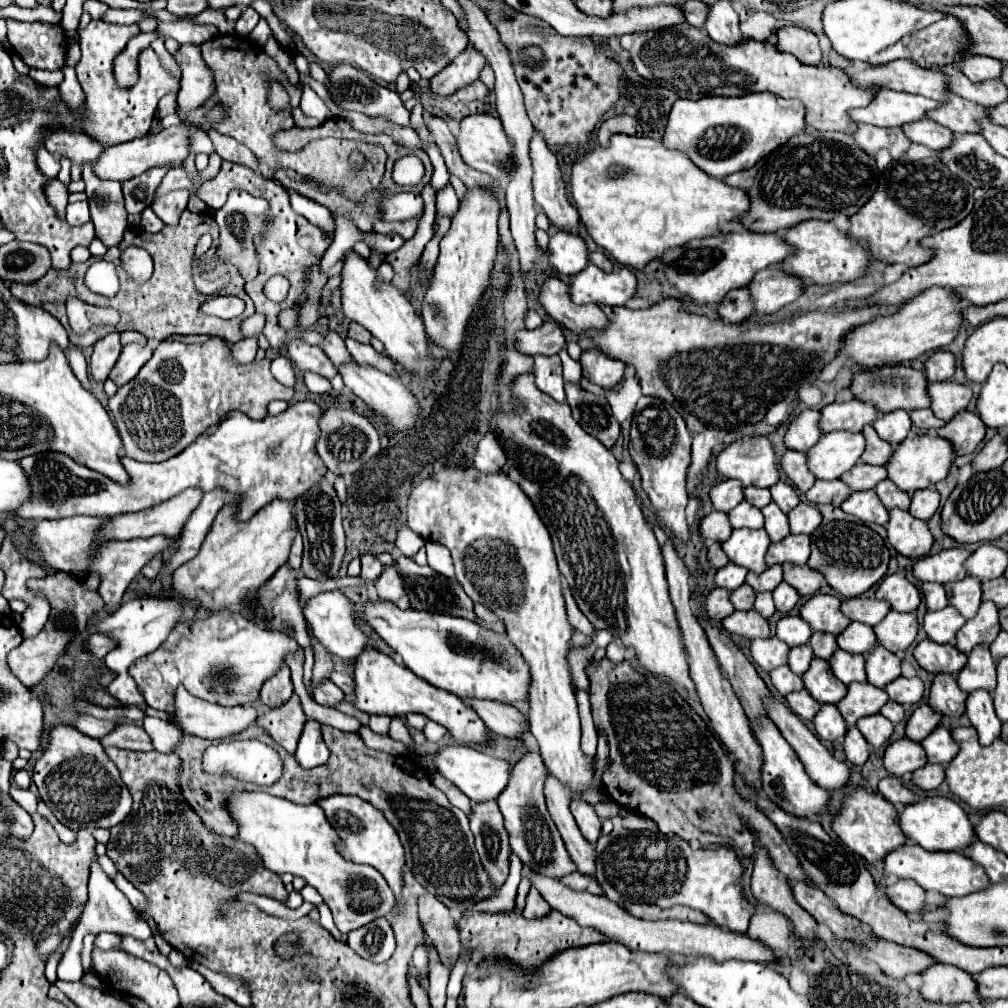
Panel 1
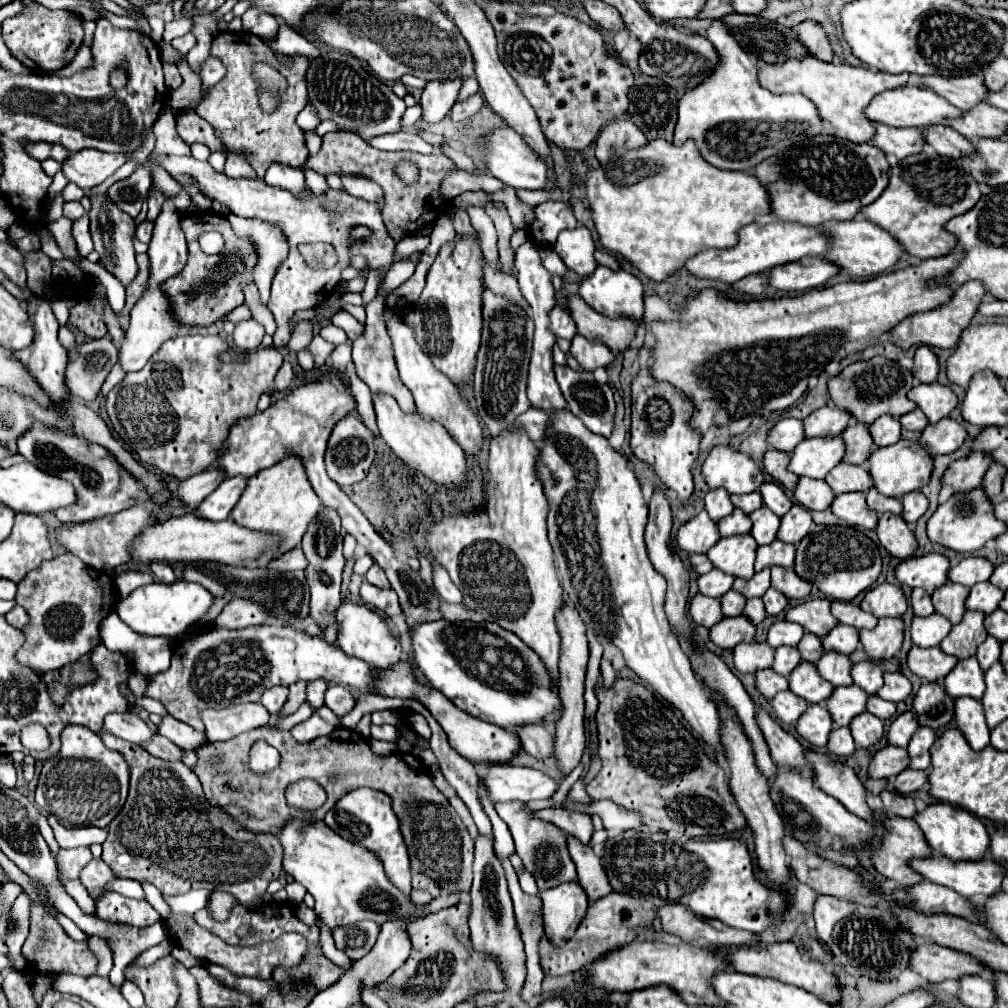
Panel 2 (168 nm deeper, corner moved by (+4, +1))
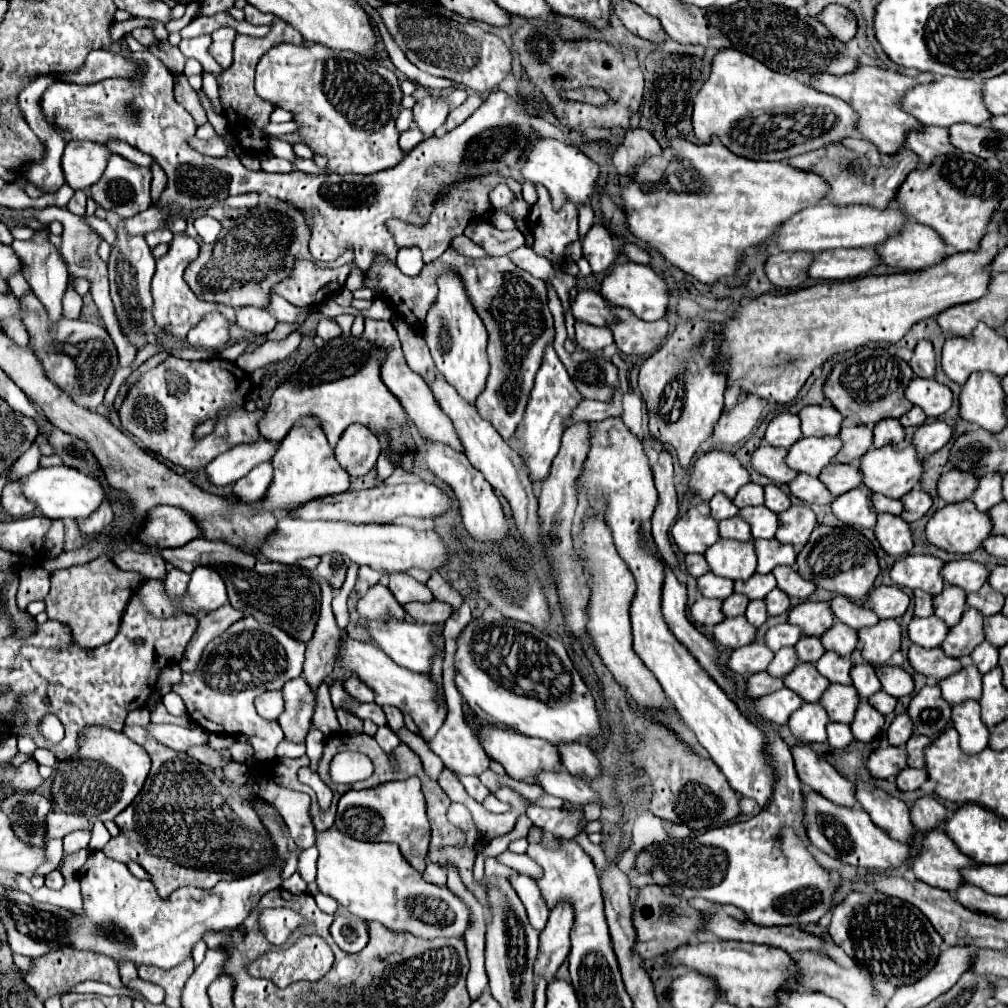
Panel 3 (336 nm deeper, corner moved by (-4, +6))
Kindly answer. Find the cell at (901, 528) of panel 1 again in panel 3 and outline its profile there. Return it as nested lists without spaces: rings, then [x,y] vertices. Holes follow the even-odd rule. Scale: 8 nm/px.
[[[878,514],[878,522],[874,526],[874,536],[880,542],[882,550],[892,556],[902,556],[912,550],[912,536],[908,524],[900,516]]]

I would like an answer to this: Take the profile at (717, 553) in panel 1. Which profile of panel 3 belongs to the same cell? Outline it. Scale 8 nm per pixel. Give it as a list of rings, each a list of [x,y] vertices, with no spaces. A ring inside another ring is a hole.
[[[688,554],[684,562],[686,562],[688,574],[692,574],[694,578],[700,578],[702,574],[708,572],[708,564],[706,564],[706,560],[704,560],[702,554]]]

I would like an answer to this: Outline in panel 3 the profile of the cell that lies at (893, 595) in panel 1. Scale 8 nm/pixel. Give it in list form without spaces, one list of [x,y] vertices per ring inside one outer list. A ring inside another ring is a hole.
[[[878,586],[868,594],[864,608],[876,612],[878,618],[900,618],[910,604],[910,598],[898,586]]]

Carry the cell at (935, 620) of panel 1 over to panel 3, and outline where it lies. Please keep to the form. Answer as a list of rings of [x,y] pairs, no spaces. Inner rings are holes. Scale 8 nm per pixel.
[[[928,616],[928,618],[912,618],[912,622],[908,624],[908,638],[910,642],[922,646],[922,648],[936,648],[942,644],[942,640],[948,634],[948,626],[936,618],[936,616]]]

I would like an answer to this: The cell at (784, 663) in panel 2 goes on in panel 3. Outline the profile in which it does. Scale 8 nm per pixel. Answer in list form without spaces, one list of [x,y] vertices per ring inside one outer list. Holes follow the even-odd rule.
[[[784,648],[784,650],[778,650],[774,654],[774,660],[768,664],[766,672],[774,678],[784,678],[786,674],[790,674],[794,670],[796,664],[798,664],[796,650],[794,648]]]

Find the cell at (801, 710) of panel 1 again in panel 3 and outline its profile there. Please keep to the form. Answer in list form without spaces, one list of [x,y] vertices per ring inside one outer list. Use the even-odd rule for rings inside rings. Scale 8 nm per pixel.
[[[788,688],[762,696],[760,700],[754,702],[756,714],[762,720],[772,722],[772,724],[786,724],[792,710],[798,710],[800,706],[802,706],[802,698],[798,698],[798,694],[794,694]]]

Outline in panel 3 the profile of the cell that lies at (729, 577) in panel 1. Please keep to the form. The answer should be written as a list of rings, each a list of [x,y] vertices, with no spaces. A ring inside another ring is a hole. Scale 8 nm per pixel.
[[[704,574],[698,578],[698,590],[706,598],[718,598],[724,600],[734,592],[734,582],[728,578],[720,578],[714,574]]]

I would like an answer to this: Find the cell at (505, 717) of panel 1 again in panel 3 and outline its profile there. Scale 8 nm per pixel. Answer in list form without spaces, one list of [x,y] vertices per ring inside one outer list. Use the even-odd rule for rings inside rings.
[[[566,744],[558,746],[560,758],[564,762],[564,768],[580,778],[598,778],[602,774],[600,760],[586,744]]]

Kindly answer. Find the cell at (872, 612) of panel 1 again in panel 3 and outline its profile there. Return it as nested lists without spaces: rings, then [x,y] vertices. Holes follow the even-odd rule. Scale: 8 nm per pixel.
[[[834,596],[830,600],[830,608],[832,608],[832,614],[840,622],[844,622],[846,626],[850,626],[854,630],[860,630],[860,628],[866,628],[866,626],[874,626],[878,622],[878,618],[876,618],[876,614],[872,610],[864,608],[858,602],[848,600],[846,596]]]

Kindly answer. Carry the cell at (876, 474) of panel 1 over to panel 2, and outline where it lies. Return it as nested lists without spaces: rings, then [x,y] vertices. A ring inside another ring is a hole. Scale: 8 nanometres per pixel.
[[[840,463],[828,473],[826,483],[834,489],[836,495],[840,495],[848,491],[868,491],[872,487],[872,477],[868,475],[868,469],[862,465]]]

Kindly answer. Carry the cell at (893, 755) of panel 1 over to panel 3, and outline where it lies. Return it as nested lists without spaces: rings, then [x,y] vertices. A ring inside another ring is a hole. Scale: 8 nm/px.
[[[886,746],[886,748],[878,748],[874,750],[870,756],[868,756],[868,762],[866,762],[866,768],[870,772],[872,778],[890,778],[890,776],[896,776],[900,770],[906,768],[906,760],[908,760],[908,754],[904,748],[892,748],[892,746]]]

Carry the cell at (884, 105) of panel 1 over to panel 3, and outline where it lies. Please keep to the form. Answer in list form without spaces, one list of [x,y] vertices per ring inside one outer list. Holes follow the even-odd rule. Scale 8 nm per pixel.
[[[944,76],[934,80],[932,84],[918,84],[906,92],[902,98],[902,108],[920,120],[924,126],[952,126],[958,122],[968,124],[984,124],[992,114],[986,110],[982,100],[982,82],[968,80],[968,78],[952,78]]]

